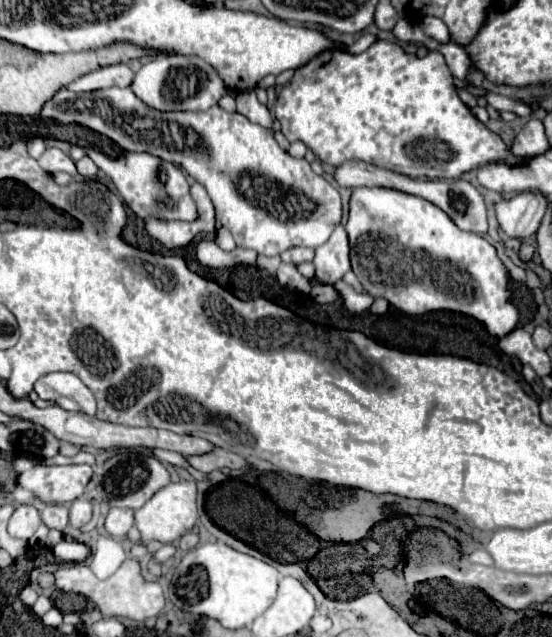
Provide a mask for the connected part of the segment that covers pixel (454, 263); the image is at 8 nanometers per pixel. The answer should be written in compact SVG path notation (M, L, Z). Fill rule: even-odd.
M358 187L352 191L346 231L350 237L352 269L362 287L372 297L384 297L396 309L408 315L422 315L428 311L456 311L474 317L492 337L498 339L506 337L516 327L520 313L510 299L510 273L496 255L496 247L478 233L458 229L456 223L434 203L394 189Z

